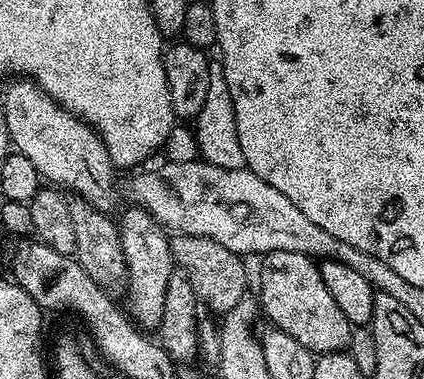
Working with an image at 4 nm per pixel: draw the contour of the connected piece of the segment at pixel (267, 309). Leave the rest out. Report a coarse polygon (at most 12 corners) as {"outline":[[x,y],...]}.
{"outline":[[298,251],[261,261],[258,305],[314,355],[354,326]]}

